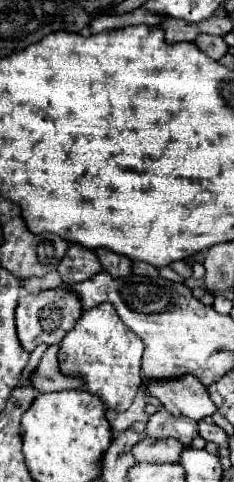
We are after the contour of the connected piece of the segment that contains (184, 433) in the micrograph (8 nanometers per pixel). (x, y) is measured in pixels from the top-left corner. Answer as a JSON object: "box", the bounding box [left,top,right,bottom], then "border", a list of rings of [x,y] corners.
{"box":[145,410,199,448],"border":[[[159,410],[153,416],[149,416],[145,436],[153,438],[153,440],[175,438],[177,442],[181,442],[187,448],[187,446],[191,446],[193,438],[199,436],[197,426],[199,426],[197,420],[179,418],[179,416],[173,416],[171,412],[167,412],[167,410]]]}

